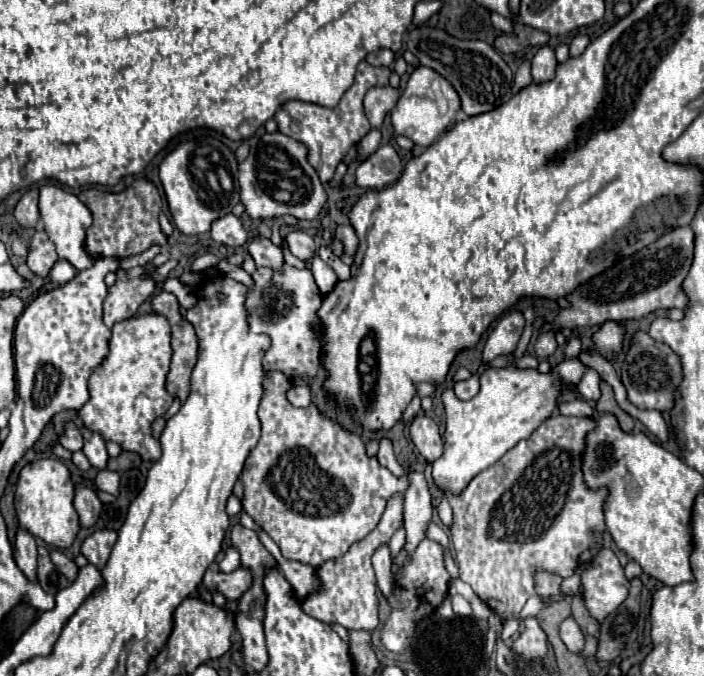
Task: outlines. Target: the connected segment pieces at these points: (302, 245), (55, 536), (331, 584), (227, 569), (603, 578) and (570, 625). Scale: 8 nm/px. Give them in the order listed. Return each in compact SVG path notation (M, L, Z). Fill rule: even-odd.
M293 231L287 235L287 245L291 249L291 253L295 257L299 257L301 261L311 261L317 247L313 243L313 239L305 233L305 231Z
M37 459L21 469L17 489L15 489L15 511L19 517L19 525L29 529L33 537L43 539L45 543L67 549L71 547L77 531L79 531L79 515L73 507L75 483L71 479L71 471L61 459Z
M393 495L387 501L387 509L377 525L375 531L371 531L363 541L357 541L351 545L351 549L337 559L327 561L323 567L317 569L319 579L323 581L323 591L309 595L301 607L307 615L323 621L323 623L339 623L347 629L367 629L367 631L375 631L379 627L379 607L377 607L377 579L375 579L375 571L371 565L371 555L373 551L383 545L389 543L391 535L397 531L397 527L403 521L403 497L401 495Z
M229 547L227 553L225 553L225 557L223 557L221 563L219 563L219 571L221 571L221 573L231 573L231 571L235 571L235 569L239 569L239 567L241 567L241 559L239 559L237 549Z
M601 547L593 555L593 565L581 569L575 567L581 577L585 607L599 623L611 615L629 595L629 581L623 575L623 567L611 549Z
M569 617L569 619L565 619L561 623L559 635L561 635L561 641L567 645L567 649L571 649L573 653L581 653L581 649L583 649L583 633L581 633L581 629L575 623L573 617Z

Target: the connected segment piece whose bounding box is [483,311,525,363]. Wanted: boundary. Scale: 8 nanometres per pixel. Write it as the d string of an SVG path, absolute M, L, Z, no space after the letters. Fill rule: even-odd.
M521 311L505 313L489 333L489 339L483 349L483 363L491 363L497 355L513 353L523 333L523 327L525 327L525 319Z

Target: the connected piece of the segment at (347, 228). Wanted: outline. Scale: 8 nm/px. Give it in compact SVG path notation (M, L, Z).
M339 225L339 227L337 227L335 237L343 241L343 245L345 245L345 253L347 253L347 255L351 255L351 257L353 257L353 255L357 253L359 239L355 237L355 229L353 229L351 225Z

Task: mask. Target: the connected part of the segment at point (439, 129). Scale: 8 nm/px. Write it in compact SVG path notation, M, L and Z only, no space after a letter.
M419 67L411 73L403 95L399 97L395 109L391 111L391 125L397 135L413 139L421 147L429 147L457 117L461 111L461 101L449 81L429 67Z

